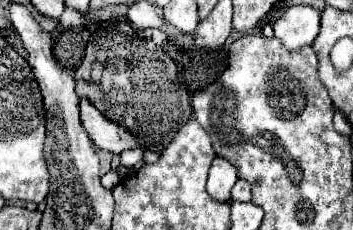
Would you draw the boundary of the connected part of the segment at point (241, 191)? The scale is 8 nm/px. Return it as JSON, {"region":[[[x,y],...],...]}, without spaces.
{"region":[[[238,180],[234,184],[232,200],[238,200],[238,202],[248,202],[250,200],[250,182],[248,180]]]}

